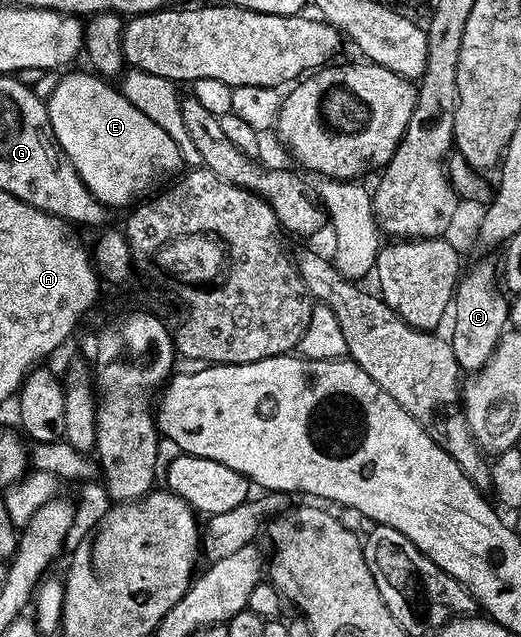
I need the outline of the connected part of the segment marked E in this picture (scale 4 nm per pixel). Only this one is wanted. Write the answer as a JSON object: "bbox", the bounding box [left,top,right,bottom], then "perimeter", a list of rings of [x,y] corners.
{"bbox":[47,70,182,209],"perimeter":[[[88,70],[72,71],[58,78],[47,95],[53,139],[97,200],[109,209],[128,208],[182,170],[179,145],[151,117],[139,113],[112,82]]]}

